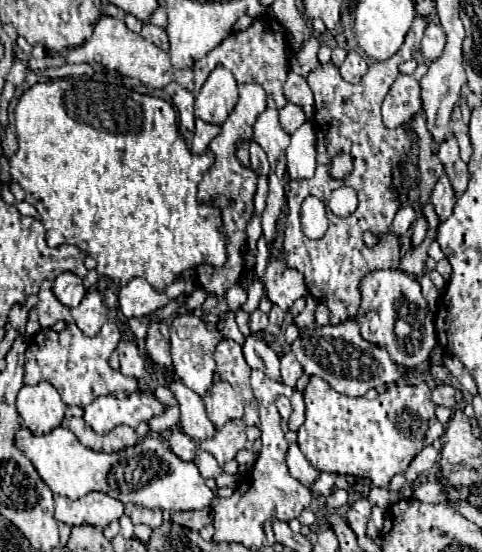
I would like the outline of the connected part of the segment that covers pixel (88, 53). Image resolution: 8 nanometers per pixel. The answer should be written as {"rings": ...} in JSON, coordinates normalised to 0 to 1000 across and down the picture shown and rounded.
{"rings":[[[210,29],[205,40],[193,51],[193,62],[189,62],[185,72],[176,72],[160,87],[139,87],[135,91],[135,109],[147,112],[147,116],[168,116],[168,112],[193,116],[193,112],[205,112],[205,116],[214,116],[226,127],[243,127],[255,138],[272,138],[272,141],[293,145],[309,159],[342,159],[351,149],[367,149],[367,152],[376,152],[380,159],[396,163],[396,167],[405,159],[405,134],[400,134],[396,123],[384,123],[384,127],[359,123],[355,112],[351,112],[351,98],[330,91],[322,80],[305,76],[297,65],[272,58],[259,47],[255,33]]]}

